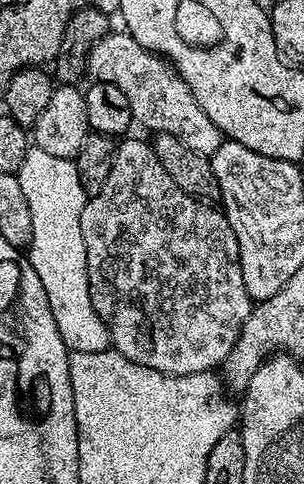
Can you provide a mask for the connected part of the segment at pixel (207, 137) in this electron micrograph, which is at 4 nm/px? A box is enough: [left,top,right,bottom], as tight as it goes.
[85,33,225,156]

